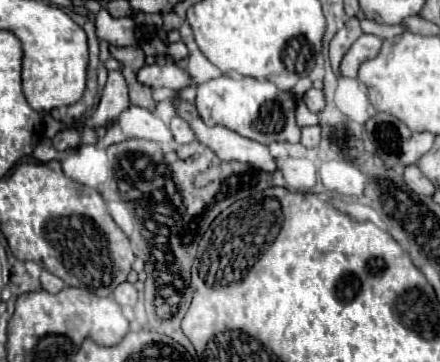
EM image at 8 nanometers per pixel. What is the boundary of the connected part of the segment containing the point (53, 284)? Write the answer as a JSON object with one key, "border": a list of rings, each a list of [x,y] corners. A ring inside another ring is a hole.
{"border":[[[43,271],[43,273],[41,273],[41,285],[43,285],[43,289],[49,291],[49,293],[59,293],[59,291],[65,287],[63,281],[61,281],[59,277],[55,277],[53,273],[49,273],[49,271]]]}

